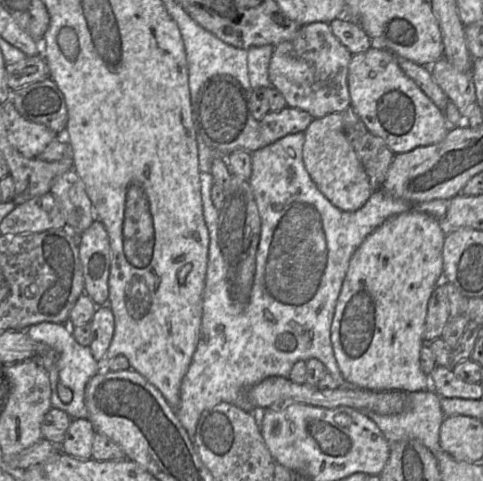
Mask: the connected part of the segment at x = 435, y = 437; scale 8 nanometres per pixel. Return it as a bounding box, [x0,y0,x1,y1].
[364,390,445,457]

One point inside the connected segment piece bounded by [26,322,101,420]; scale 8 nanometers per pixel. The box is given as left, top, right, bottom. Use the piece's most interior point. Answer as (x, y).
(70, 364)

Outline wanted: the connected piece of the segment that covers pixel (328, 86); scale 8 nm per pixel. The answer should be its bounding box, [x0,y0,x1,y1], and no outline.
[268,22,351,118]

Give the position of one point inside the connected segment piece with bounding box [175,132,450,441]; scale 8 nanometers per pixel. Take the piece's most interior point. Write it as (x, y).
(306, 243)

